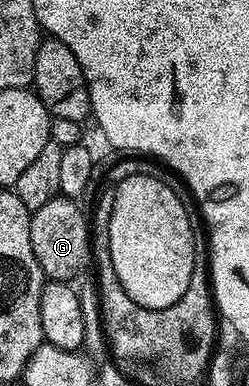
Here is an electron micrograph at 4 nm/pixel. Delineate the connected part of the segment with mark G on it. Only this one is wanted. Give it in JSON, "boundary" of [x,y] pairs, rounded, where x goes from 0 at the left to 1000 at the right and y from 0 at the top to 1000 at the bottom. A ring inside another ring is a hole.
{"boundary":[[[253,505],[201,516],[185,536],[153,536],[129,552],[120,630],[137,640],[137,671],[201,728],[293,725],[289,715],[361,676],[361,573],[317,541],[309,523]]]}

